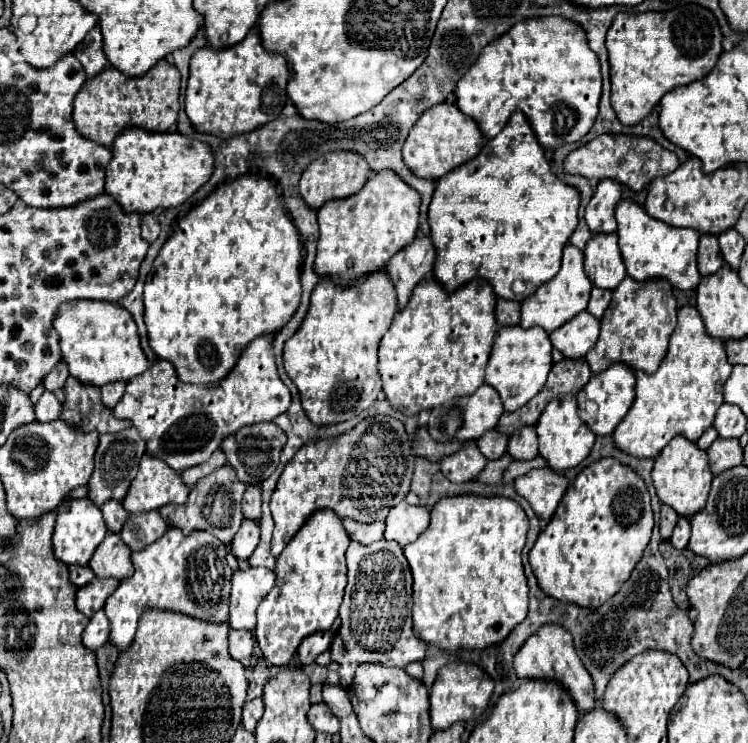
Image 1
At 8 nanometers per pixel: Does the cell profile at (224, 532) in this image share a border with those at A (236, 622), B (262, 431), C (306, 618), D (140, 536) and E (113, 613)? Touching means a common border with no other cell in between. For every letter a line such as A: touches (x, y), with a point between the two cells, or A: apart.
A: apart
B: touches (236, 474)
C: apart
D: touches (163, 518)
E: touches (199, 530)

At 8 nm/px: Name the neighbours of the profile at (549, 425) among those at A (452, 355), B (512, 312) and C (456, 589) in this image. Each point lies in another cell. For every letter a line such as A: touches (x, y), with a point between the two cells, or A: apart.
A: apart
B: apart
C: apart

